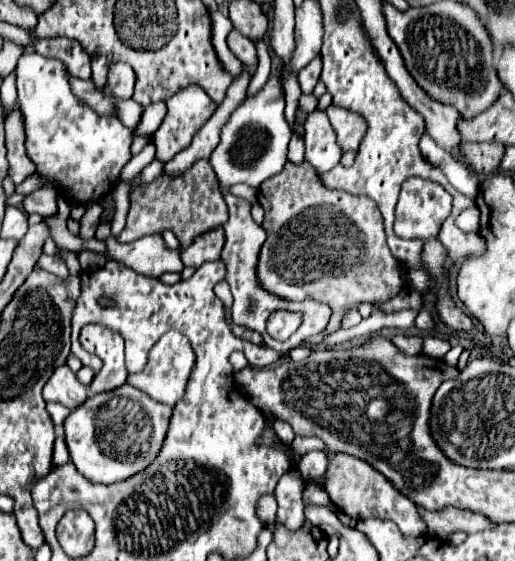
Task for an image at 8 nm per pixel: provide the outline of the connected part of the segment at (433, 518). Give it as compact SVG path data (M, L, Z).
M418 507L418 515L426 523L428 535L438 541L448 539L448 535L452 535L456 531L464 531L464 533L472 535L478 531L494 529L494 523L486 515L472 513L468 509L444 507L438 511L428 511L424 507Z

